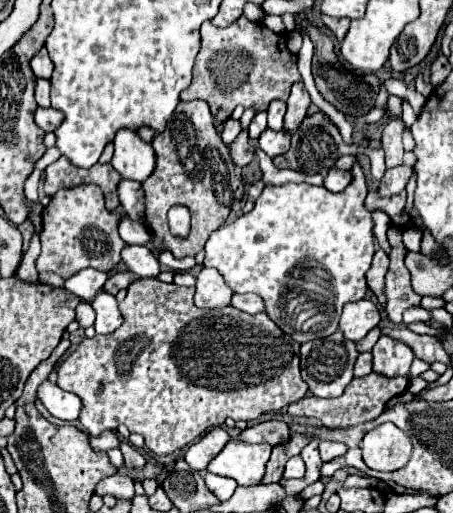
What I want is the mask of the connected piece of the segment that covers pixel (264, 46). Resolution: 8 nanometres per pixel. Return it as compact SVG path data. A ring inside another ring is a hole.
M240 16L228 28L216 28L208 20L202 24L200 32L202 46L196 56L194 78L192 84L180 94L182 100L206 100L212 114L228 118L238 104L244 108L256 106L260 112L266 110L268 104L276 98L286 100L290 86L300 80L296 54L286 48L286 36L268 30L262 22L254 24ZM220 82L230 82L232 90L222 90Z

